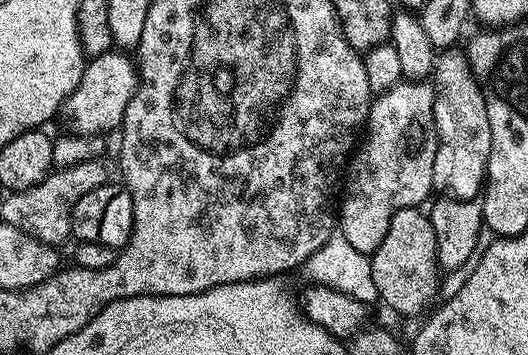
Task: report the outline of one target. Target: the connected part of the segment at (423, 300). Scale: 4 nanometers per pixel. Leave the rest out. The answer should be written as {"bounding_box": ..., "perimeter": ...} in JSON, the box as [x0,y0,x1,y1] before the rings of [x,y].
{"bounding_box":[370,208,438,317],"perimeter":[[[419,208],[403,209],[395,213],[390,219],[386,237],[372,252],[370,260],[379,300],[385,301],[394,312],[405,313],[408,317],[422,312],[431,303],[436,285],[438,289],[436,240],[434,227],[428,221],[428,213]]]}

